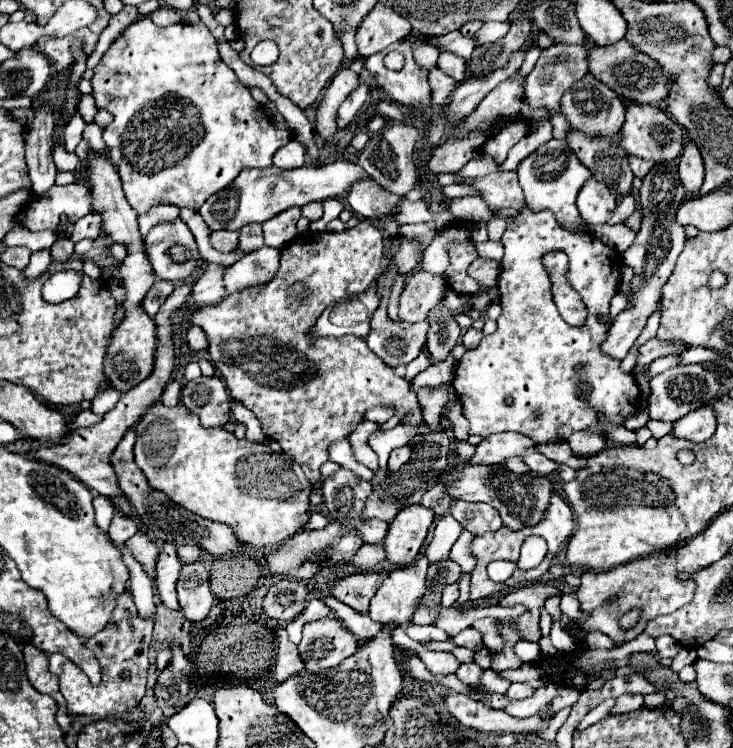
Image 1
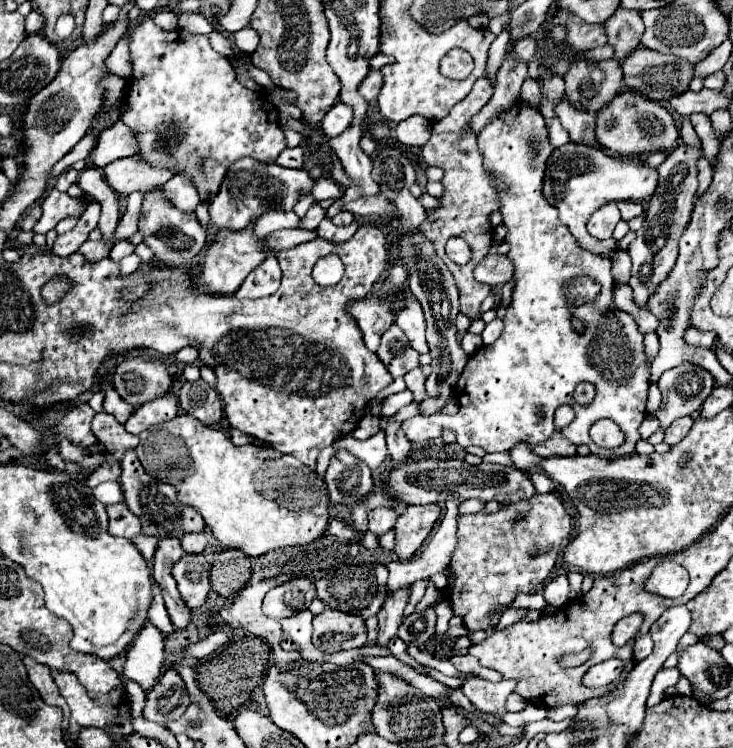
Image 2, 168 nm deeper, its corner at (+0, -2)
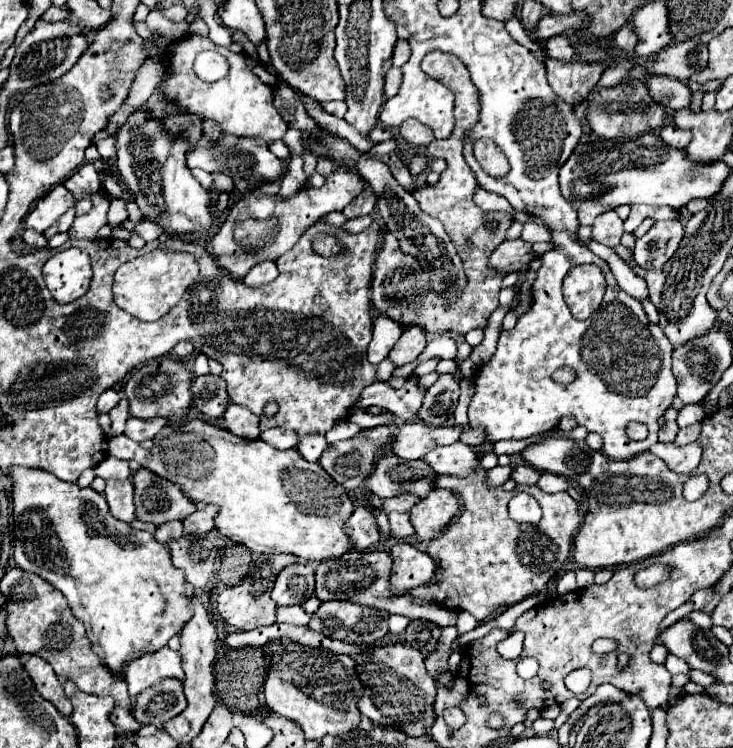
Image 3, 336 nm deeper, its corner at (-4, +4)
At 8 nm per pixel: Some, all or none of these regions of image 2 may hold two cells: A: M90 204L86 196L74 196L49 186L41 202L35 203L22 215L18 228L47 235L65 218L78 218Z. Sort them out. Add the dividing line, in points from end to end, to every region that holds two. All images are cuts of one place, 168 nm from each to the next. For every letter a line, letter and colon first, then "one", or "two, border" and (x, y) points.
A: two, border (40, 202), (41, 213), (34, 223), (33, 230)

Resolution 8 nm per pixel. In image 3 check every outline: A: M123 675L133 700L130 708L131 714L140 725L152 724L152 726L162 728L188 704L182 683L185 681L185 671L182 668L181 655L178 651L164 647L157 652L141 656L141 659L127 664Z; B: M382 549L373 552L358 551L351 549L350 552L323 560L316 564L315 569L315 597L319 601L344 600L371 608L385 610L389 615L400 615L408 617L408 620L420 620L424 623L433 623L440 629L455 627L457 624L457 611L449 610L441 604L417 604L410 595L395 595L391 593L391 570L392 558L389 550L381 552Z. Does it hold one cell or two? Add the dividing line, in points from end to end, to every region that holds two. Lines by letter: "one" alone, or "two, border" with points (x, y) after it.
A: two, border (181, 683), (176, 678), (166, 677), (159, 679), (145, 687), (132, 699)
B: one

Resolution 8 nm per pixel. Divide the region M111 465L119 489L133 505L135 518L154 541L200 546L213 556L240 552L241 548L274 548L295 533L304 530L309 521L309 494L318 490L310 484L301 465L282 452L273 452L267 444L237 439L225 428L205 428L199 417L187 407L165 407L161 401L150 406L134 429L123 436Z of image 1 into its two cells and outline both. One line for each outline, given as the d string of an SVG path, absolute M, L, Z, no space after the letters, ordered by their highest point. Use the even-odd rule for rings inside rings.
M161 401L150 406L136 423L134 457L137 466L147 477L148 484L165 492L180 507L213 522L226 524L233 530L241 548L274 548L295 533L304 530L309 521L309 494L318 490L310 484L301 465L282 452L273 452L267 444L237 439L225 428L205 428L199 417L187 407L165 407Z
M134 429L128 430L123 436L113 455L111 455L111 465L117 481L119 489L123 491L127 501L133 505L135 518L141 525L141 530L145 530L148 537L154 541L162 541L164 543L175 544L175 547L184 544L192 544L200 546L213 556L227 555L228 553L240 552L241 545L237 540L235 533L226 524L213 522L201 516L197 516L175 504L165 492L161 492L148 484L147 477L143 471L139 469L134 457L134 447L136 443L136 432Z

